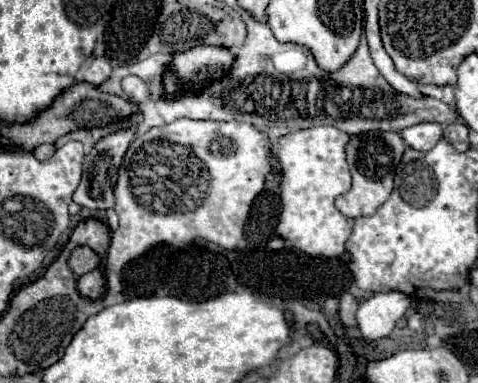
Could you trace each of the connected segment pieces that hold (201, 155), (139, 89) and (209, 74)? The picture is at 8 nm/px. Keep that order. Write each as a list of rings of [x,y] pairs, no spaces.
[[[179,118],[161,128],[151,128],[129,146],[125,162],[119,170],[119,182],[115,188],[115,210],[119,216],[119,228],[111,236],[107,254],[107,266],[115,272],[141,256],[149,246],[171,244],[183,246],[195,238],[215,242],[223,248],[237,248],[243,238],[243,228],[249,218],[249,210],[257,194],[263,190],[265,176],[271,172],[271,144],[265,132],[253,128],[247,122],[205,122]]]
[[[125,76],[123,82],[121,82],[121,86],[123,86],[125,96],[127,96],[129,100],[137,102],[137,104],[141,104],[141,102],[145,102],[145,100],[149,98],[149,88],[147,88],[147,84],[145,84],[141,78],[137,78],[137,76]]]
[[[195,46],[175,56],[173,72],[163,76],[165,92],[173,94],[181,90],[185,84],[187,88],[203,88],[209,80],[219,80],[227,74],[233,62],[233,54],[227,48],[217,46]]]

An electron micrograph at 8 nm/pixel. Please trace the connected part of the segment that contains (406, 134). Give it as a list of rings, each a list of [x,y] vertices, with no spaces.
[[[415,124],[411,128],[405,128],[401,136],[407,142],[407,146],[411,146],[413,150],[427,152],[441,140],[443,126],[441,124]]]

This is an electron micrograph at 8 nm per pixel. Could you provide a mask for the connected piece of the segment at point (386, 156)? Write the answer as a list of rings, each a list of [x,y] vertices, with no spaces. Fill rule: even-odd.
[[[365,132],[365,134],[353,136],[349,140],[349,144],[345,146],[353,184],[351,184],[349,192],[341,194],[335,200],[337,210],[351,220],[359,218],[359,216],[375,214],[375,210],[389,198],[389,194],[393,190],[393,176],[395,176],[395,170],[401,162],[405,148],[407,146],[397,132]]]

